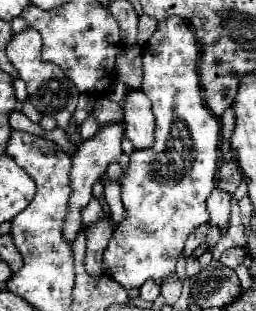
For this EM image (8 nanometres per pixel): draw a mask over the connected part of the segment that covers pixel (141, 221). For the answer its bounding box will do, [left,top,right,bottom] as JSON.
[102,16,220,290]

